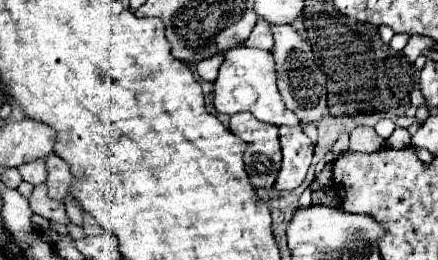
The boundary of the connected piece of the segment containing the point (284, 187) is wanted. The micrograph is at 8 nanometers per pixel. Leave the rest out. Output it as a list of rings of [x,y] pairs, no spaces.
[[[279,127],[281,133],[281,147],[283,147],[283,161],[279,175],[275,179],[277,191],[293,191],[297,189],[311,165],[313,157],[313,143],[303,133],[303,127]]]

